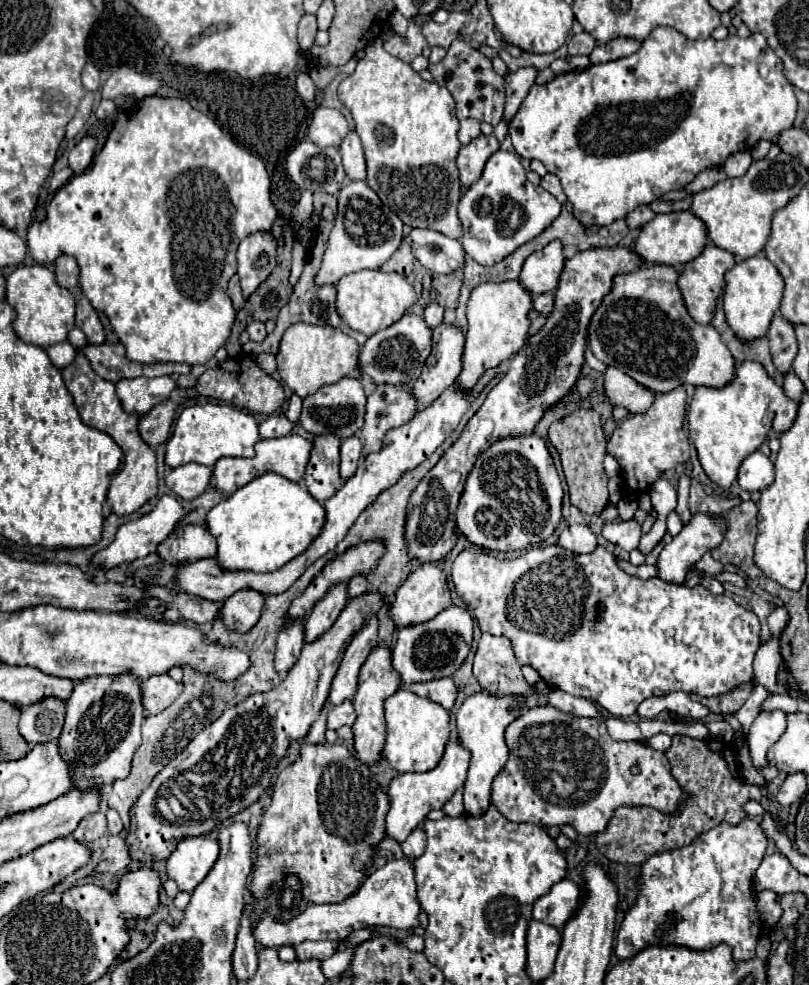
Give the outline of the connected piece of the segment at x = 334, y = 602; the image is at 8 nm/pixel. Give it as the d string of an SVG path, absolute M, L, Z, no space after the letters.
M336 583L332 585L332 589L328 589L328 593L314 605L312 613L306 617L306 641L314 641L318 639L322 633L326 633L336 617L340 617L340 613L344 611L344 607L348 605L348 585L346 583Z

